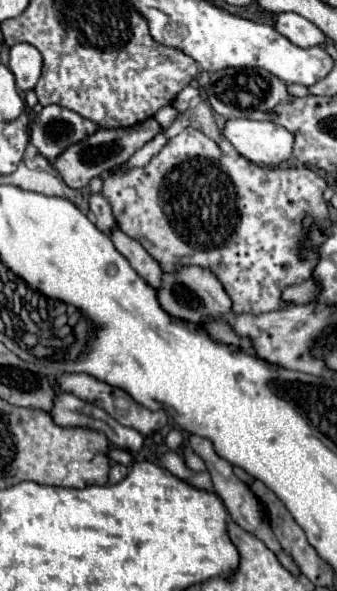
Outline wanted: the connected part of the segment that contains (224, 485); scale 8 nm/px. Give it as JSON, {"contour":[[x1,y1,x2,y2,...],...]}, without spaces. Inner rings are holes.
{"contour":[[191,434,191,436,189,436,189,444,191,444,191,448,195,450,195,454,199,454,199,456,203,458,203,462,205,462,205,466,207,466,207,472,211,474,213,490,215,490,215,494,219,494,219,498,221,498,223,504,227,506,231,520,237,522,241,528,257,534,257,538,261,538,261,540,279,556,279,560,281,560,281,564,283,564,285,568,289,568,293,574,299,574,299,570,297,570,297,566,293,564,293,560,279,548,279,542,275,540,275,536,273,536,273,532,271,532,271,526,265,526,265,522,263,522,263,518,261,518,261,510,259,510,259,500,253,496,253,492,249,490,249,486,243,484,243,482,233,474,231,464,229,464,227,460,223,460,223,458,213,450,213,444,211,444,207,438,203,438,203,436]]}

